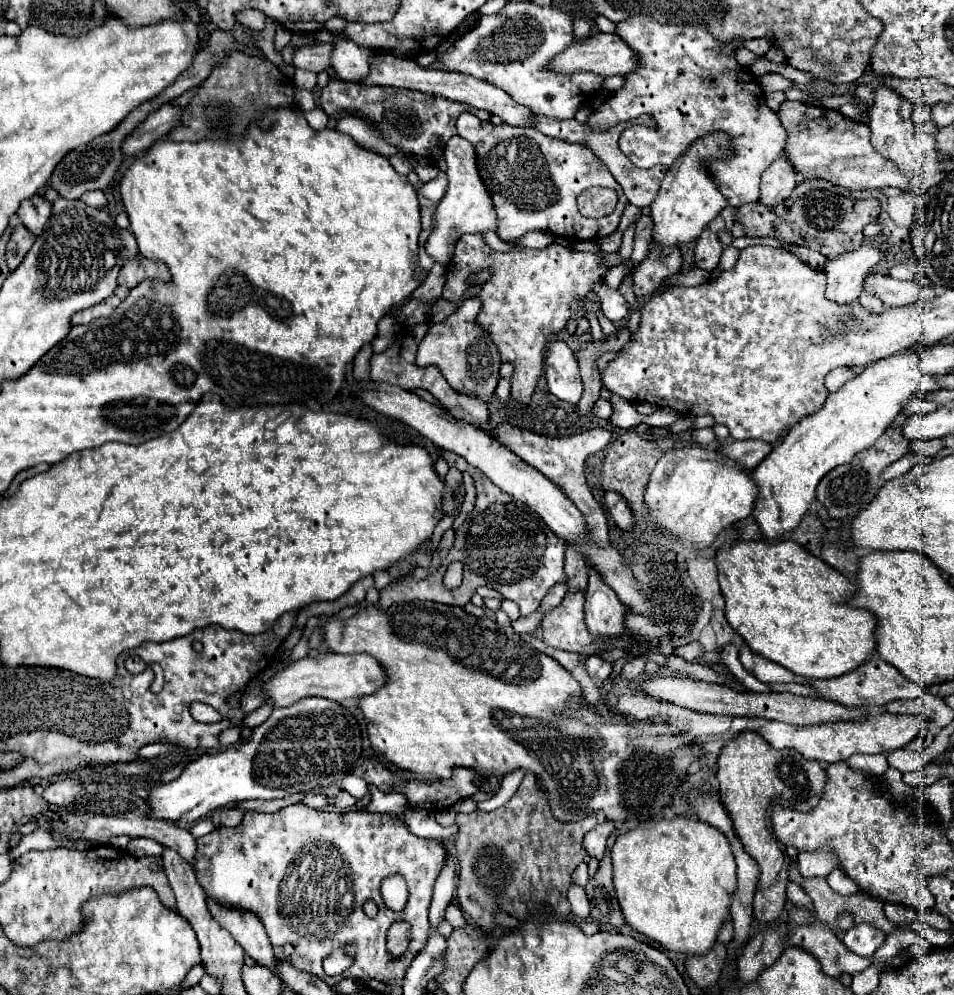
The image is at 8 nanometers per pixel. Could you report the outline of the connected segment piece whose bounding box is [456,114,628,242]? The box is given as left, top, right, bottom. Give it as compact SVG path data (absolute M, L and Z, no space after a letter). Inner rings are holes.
M460 114L456 128L458 134L474 146L476 166L492 198L498 218L496 230L504 242L522 238L532 230L542 230L562 238L572 238L574 230L576 240L600 240L618 228L622 210L628 200L610 170L588 148L548 138L536 128L516 128L508 124L494 126L492 122L478 120L474 114ZM590 186L616 190L618 206L612 214L594 220L578 212L576 196Z

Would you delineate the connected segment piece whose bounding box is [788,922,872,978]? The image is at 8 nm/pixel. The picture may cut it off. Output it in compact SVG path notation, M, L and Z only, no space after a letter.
M816 922L814 926L794 926L790 930L788 944L804 946L804 950L812 952L820 960L822 972L834 978L842 974L862 972L872 964L870 958L862 958L850 952L834 934L834 930L824 922Z

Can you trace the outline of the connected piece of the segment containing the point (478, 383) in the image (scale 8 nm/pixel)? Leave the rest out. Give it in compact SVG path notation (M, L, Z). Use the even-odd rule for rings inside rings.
M474 296L474 298L468 298L444 322L432 324L426 338L418 346L416 364L418 366L430 366L430 364L438 366L454 390L464 392L464 394L476 394L484 402L488 402L500 380L500 374L498 374L500 352L492 340L492 334L488 334L488 330L484 330L476 322L480 308L482 308L482 300Z

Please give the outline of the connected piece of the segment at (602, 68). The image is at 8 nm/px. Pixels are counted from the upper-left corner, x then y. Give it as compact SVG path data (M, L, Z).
M594 34L578 46L570 46L552 60L552 70L560 74L592 70L602 76L626 76L638 70L640 58L618 34Z

